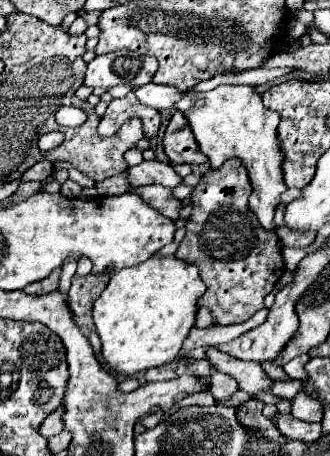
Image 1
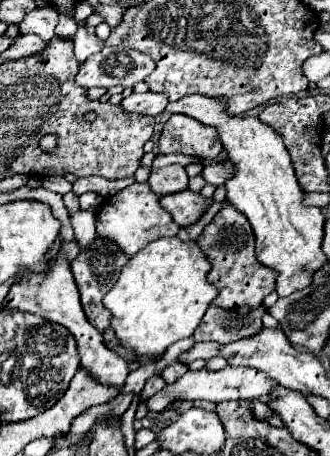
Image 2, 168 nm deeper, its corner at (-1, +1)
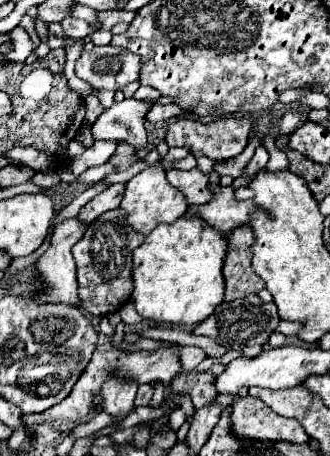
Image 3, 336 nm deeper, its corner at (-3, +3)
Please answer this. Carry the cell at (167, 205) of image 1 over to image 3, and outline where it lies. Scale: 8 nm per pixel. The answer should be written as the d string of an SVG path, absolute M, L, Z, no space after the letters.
M215 170L210 173L209 186L213 187L213 191L215 191L213 201L209 201L207 205L189 207L187 213L189 215L197 213L211 227L221 229L223 233L231 233L233 229L237 229L241 225L251 225L251 215L259 207L253 203L253 199L245 199L245 201L235 199L233 187L219 187L220 178L221 176Z

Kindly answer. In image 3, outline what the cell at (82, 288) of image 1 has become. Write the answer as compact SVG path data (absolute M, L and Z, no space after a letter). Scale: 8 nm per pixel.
M119 207L111 213L101 213L89 227L87 233L73 247L73 257L77 263L77 283L79 299L85 311L91 315L107 315L123 307L131 297L131 255L143 243L143 235L135 233L127 225L127 217L119 213Z

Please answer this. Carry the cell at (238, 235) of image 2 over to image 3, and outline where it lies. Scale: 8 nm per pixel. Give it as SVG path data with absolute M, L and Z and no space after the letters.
M243 225L233 233L227 233L227 239L229 251L223 265L225 301L235 301L265 289L261 277L251 269L251 245L255 243L251 227Z

